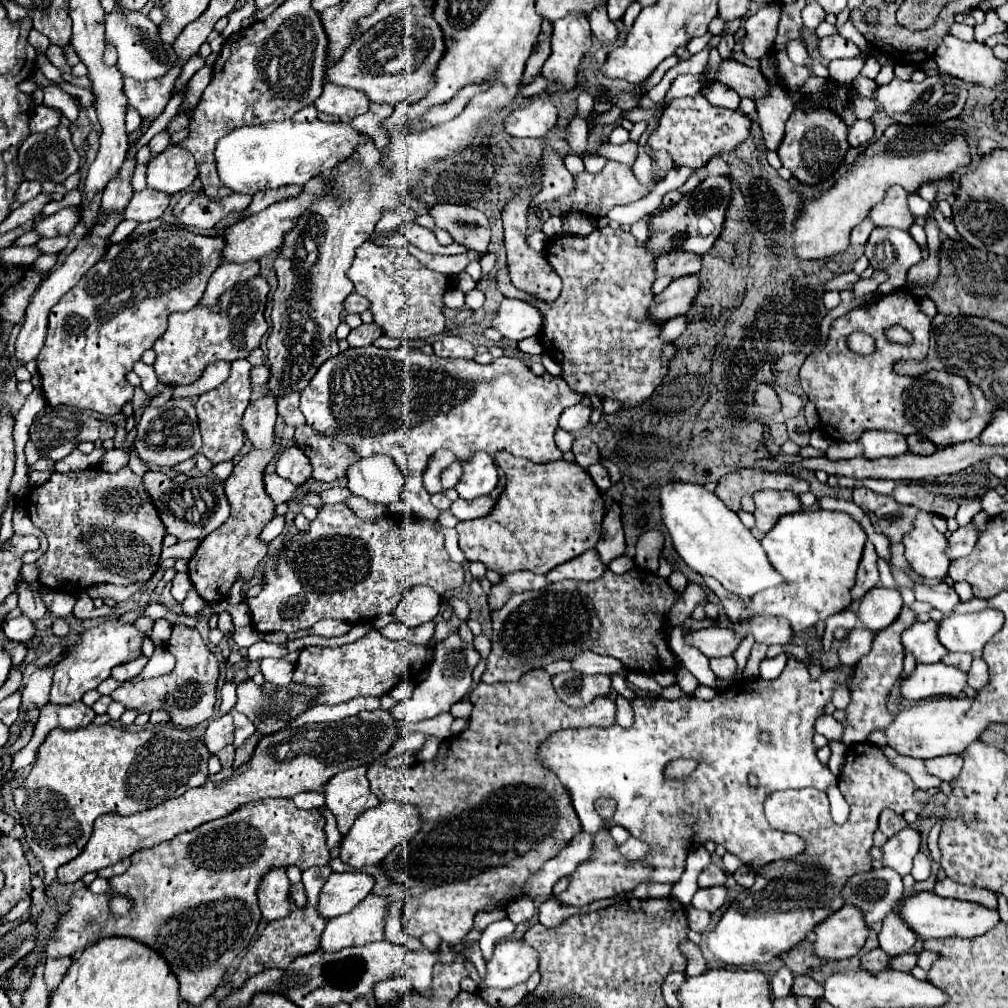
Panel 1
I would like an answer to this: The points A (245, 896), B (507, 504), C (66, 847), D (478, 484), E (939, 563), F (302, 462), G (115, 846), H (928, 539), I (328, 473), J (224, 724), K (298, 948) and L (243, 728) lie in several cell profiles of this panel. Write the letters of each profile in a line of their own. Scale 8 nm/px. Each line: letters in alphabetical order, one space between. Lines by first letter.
A
B
C
D
E H
F
G
I
J
K
L

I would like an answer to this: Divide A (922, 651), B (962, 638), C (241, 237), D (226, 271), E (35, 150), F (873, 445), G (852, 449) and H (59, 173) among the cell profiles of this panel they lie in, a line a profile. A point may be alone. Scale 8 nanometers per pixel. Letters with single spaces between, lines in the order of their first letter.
A
B
C
D
E H
F
G

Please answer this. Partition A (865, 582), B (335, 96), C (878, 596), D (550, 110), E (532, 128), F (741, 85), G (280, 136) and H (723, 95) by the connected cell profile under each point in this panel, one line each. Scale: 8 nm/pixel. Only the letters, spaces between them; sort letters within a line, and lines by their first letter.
A
B
C
D E
F
G
H

